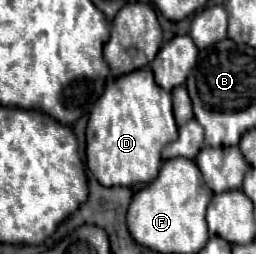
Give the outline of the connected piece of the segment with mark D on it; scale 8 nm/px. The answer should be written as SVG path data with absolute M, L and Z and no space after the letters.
M139 68L135 72L123 74L111 80L101 94L101 98L93 104L91 116L87 122L87 168L95 174L95 178L103 186L133 186L151 182L161 166L161 150L165 144L175 140L177 124L171 112L171 94L159 88L153 80L151 68Z

